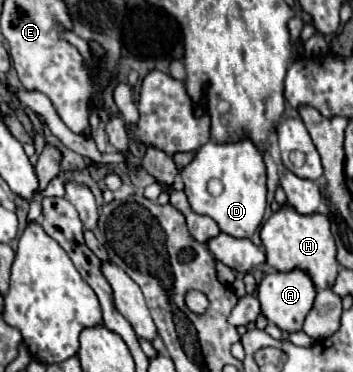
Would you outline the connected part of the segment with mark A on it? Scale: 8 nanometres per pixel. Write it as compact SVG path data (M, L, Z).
M302 270L268 272L258 286L258 300L260 300L262 316L266 316L268 322L278 326L286 334L302 330L302 322L314 304L314 296L316 296L316 288L312 280L308 278L308 274Z

